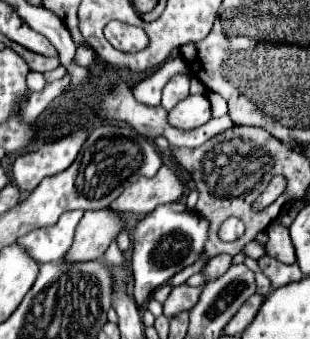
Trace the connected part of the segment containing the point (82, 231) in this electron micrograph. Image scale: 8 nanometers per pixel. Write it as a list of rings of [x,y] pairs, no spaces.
[[[87,211],[77,225],[75,239],[65,261],[83,263],[83,261],[97,261],[103,257],[111,241],[123,231],[123,221],[115,211]]]

